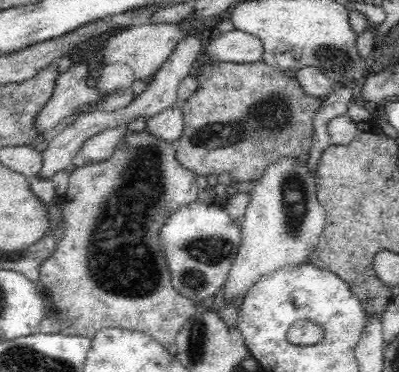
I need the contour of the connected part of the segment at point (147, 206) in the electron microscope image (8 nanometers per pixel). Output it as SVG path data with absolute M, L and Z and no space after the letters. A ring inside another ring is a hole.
M148 130L142 131L142 133L128 131L122 137L122 141L118 141L118 145L114 147L114 153L110 157L98 163L88 163L78 166L70 174L69 186L64 197L66 203L61 213L64 231L60 241L55 245L54 253L40 265L38 281L40 287L44 287L49 291L50 299L52 299L54 305L52 313L56 313L58 323L62 321L60 323L60 331L62 331L62 334L67 336L82 336L91 340L94 339L95 333L98 333L100 329L125 327L126 329L140 331L154 337L166 351L174 356L177 355L177 345L175 344L174 337L180 331L182 325L186 323L187 319L190 319L192 314L195 313L197 304L173 288L171 277L168 275L168 267L166 267L168 261L165 260L164 249L161 249L162 245L158 245L158 241L161 241L161 238L158 237L158 231L160 231L160 227L163 228L166 225L165 221L178 208L192 203L197 199L198 186L196 176L178 163L177 157L175 156L175 145L175 143L168 141L160 141L152 133L149 133Z

